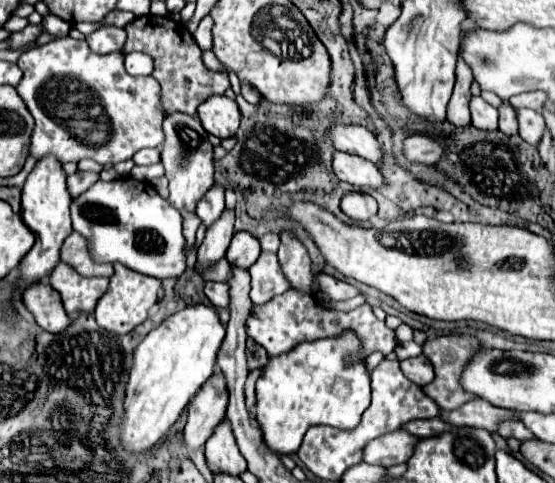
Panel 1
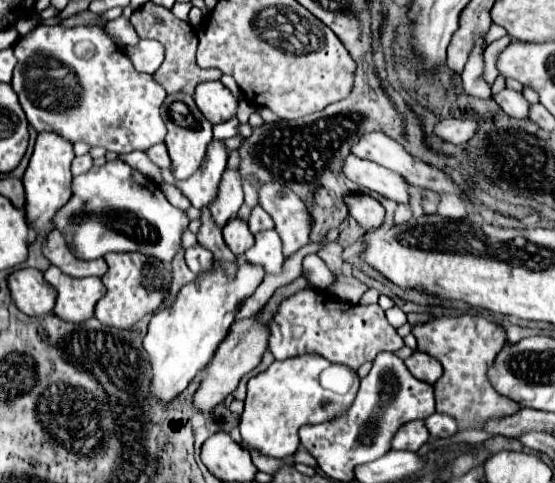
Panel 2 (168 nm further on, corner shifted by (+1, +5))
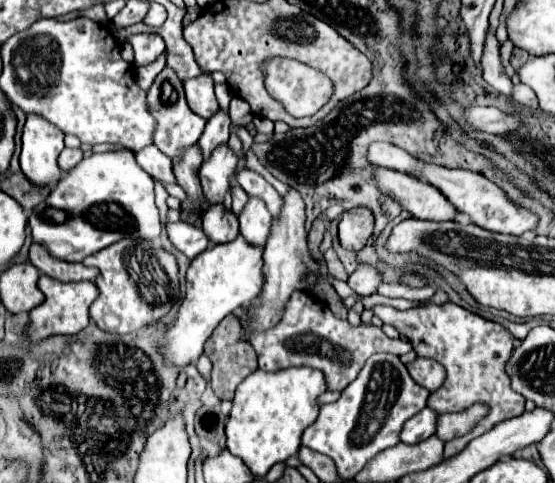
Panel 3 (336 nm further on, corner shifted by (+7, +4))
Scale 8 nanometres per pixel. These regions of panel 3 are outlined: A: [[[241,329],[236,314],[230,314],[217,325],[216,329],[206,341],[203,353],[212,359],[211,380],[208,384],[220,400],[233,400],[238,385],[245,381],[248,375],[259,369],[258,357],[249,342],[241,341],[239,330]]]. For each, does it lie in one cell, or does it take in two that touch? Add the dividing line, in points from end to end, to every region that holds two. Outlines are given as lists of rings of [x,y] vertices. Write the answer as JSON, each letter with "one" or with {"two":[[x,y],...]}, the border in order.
{"A":"one"}

